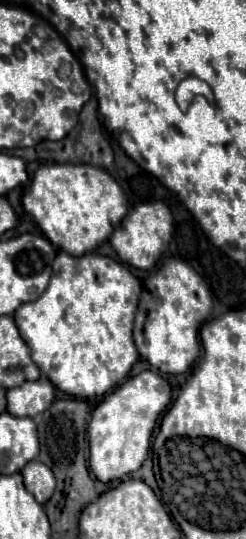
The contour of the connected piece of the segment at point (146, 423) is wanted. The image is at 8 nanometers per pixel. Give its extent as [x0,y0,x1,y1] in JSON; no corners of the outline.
[88,369,172,481]

